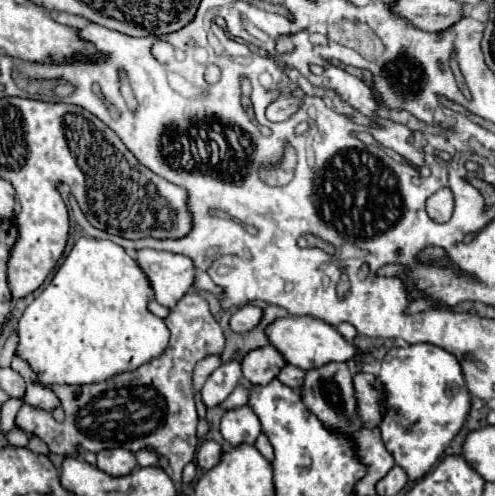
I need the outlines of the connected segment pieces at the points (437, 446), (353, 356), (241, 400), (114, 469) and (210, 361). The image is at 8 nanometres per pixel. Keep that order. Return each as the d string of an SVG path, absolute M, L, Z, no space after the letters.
M412 344L406 348L390 348L382 360L382 370L378 374L380 384L386 390L386 414L380 424L382 440L388 452L394 456L396 464L408 474L408 480L420 480L426 476L440 460L446 446L460 432L466 414L470 410L470 394L462 378L460 364L456 356L434 344Z
M314 316L278 318L272 326L268 326L266 332L268 332L272 346L286 358L286 362L296 364L296 368L300 368L300 370L320 368L330 362L362 364L362 356L360 356L358 348L352 342L348 342L334 326L330 326L324 320L318 320Z
M240 384L240 386L236 386L232 390L232 394L228 396L228 400L224 400L222 408L224 410L232 410L232 408L242 408L246 404L248 404L248 388L244 384Z
M116 448L116 450L104 450L98 454L98 462L96 466L102 472L108 472L110 476L126 476L128 472L134 470L136 466L136 458L132 452L124 450L124 448Z
M208 356L204 360L200 360L194 368L194 390L200 392L200 388L204 386L204 380L220 366L220 358L218 356Z

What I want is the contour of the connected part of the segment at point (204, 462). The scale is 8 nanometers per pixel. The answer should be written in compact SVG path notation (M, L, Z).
M204 440L196 452L196 462L202 470L208 470L208 468L214 468L218 462L220 462L220 452L222 452L222 446L214 440Z

